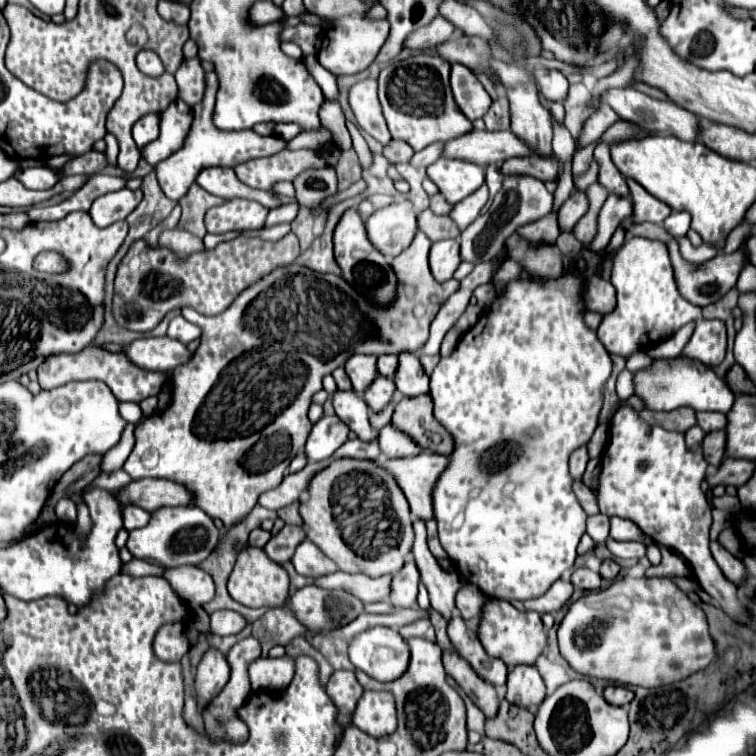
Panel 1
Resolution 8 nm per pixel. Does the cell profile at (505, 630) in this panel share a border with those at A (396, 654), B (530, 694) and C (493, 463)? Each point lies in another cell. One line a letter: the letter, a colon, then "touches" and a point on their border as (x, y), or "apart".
A: apart
B: touches (522, 664)
C: touches (500, 599)

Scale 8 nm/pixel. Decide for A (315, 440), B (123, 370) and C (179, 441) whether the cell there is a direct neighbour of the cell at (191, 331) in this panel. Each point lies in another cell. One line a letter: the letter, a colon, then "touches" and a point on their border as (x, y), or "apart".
A: apart
B: apart
C: touches (191, 323)

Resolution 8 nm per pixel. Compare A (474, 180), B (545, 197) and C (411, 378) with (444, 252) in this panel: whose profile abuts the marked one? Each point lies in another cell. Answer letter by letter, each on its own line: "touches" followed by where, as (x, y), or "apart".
A: apart
B: touches (459, 249)
C: apart

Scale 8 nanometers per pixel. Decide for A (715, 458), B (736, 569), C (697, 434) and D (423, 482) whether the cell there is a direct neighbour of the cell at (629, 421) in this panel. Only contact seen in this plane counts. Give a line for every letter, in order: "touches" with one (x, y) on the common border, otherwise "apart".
A: touches (704, 457)
B: touches (720, 568)
C: touches (689, 447)
D: apart

